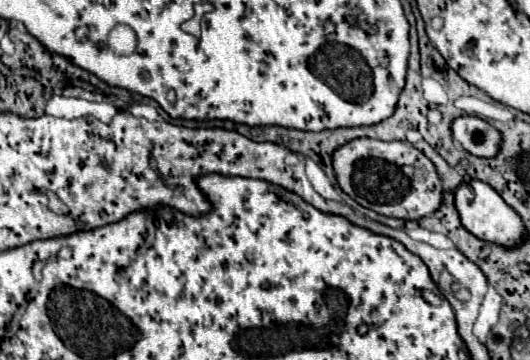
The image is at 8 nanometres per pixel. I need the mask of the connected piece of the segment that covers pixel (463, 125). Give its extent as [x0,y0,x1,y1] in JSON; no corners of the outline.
[452,115,502,159]

